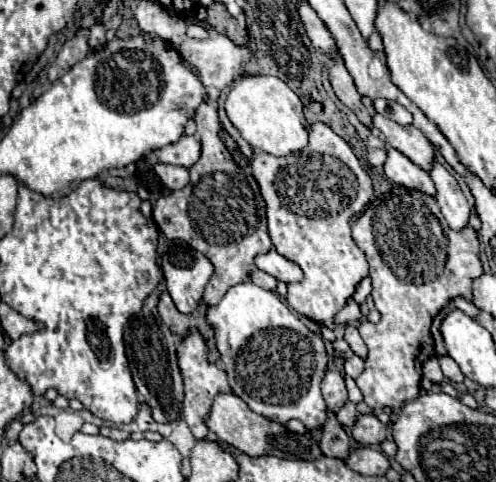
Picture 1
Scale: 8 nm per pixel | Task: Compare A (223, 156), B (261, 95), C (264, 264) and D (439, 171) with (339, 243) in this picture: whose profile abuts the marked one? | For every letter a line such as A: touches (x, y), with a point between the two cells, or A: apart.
A: touches (265, 215)
B: touches (286, 154)
C: touches (290, 260)
D: apart

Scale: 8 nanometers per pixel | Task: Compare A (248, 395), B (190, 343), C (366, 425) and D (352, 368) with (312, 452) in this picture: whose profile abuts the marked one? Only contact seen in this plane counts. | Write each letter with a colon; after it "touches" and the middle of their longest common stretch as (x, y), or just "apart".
A: touches (254, 410)
B: touches (209, 410)
C: apart
D: apart

